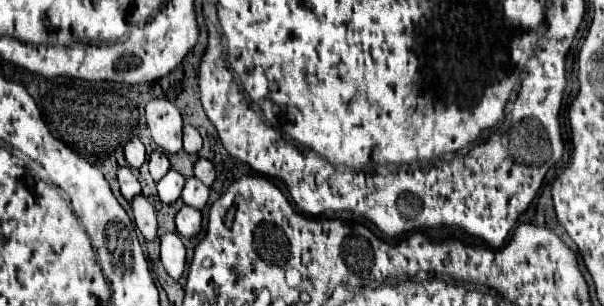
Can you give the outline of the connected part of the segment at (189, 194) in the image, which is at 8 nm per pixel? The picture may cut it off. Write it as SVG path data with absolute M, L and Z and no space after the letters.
M196 177L188 179L186 185L184 185L184 191L182 191L182 201L194 209L202 209L208 201L208 195L210 195L210 189L198 181Z

